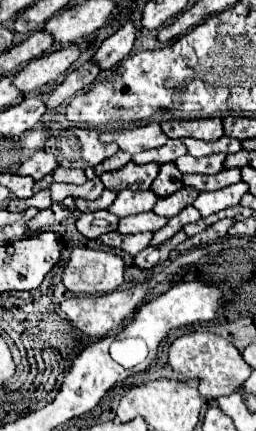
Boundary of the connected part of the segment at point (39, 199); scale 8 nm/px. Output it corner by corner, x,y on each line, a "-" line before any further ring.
42,189
42,191
38,191
36,195
32,195
30,199
26,199
24,203
26,203
28,207
36,207
36,209
48,209
48,207
52,205
52,199
50,199
48,191
50,191
50,189

